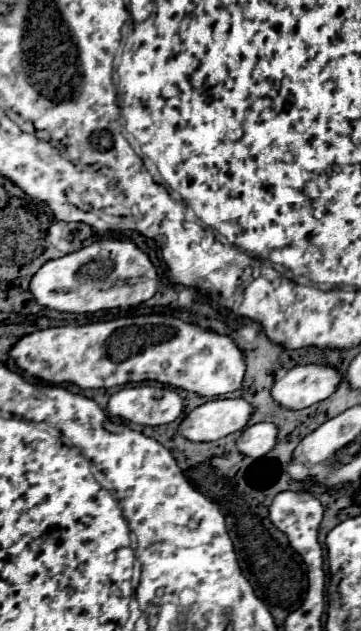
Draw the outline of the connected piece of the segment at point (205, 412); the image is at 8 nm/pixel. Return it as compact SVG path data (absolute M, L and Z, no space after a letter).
M216 399L188 413L178 427L178 433L194 443L216 441L234 431L242 431L250 415L252 407L244 399Z

